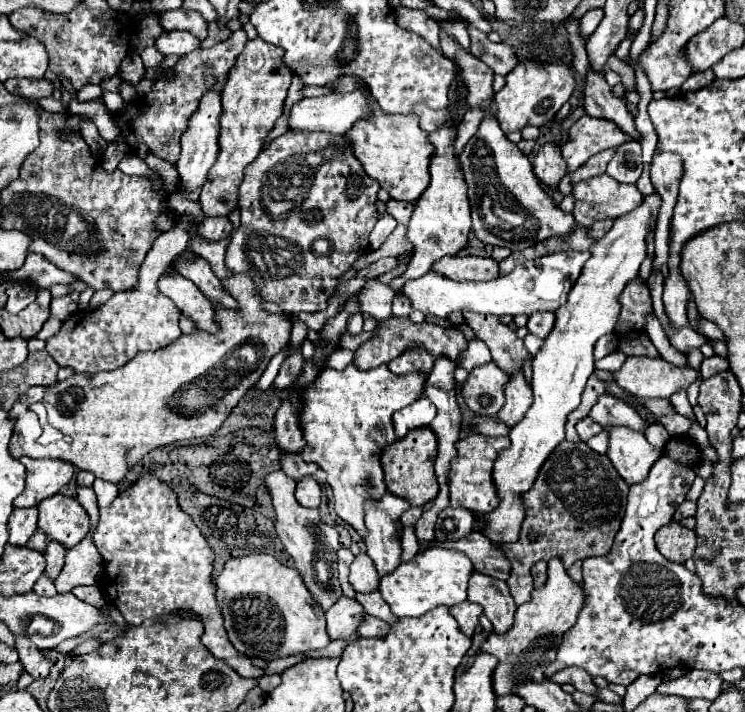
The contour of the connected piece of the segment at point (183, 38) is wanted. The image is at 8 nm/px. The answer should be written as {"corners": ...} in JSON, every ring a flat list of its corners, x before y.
{"corners":[[166,31,156,39,156,49,162,55,186,55,200,47,198,37,186,31]]}

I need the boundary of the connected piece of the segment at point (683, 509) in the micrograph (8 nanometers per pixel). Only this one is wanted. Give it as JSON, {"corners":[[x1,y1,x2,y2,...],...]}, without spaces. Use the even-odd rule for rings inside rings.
{"corners":[[684,501,678,509,676,509,676,515,674,515,674,521,680,521,682,517,692,517,696,513,696,503,694,501]]}

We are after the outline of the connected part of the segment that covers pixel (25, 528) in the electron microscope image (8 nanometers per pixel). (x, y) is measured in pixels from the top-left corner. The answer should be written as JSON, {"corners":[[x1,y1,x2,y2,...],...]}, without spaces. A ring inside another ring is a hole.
{"corners":[[36,507,28,509,14,509,10,519,8,519,8,529,10,529,10,545,14,547,26,547,30,537,34,535,36,527]]}

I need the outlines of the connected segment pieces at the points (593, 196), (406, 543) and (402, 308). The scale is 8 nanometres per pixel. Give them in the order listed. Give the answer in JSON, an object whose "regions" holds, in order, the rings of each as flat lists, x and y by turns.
{"regions":[[[606,173,578,183,572,195,576,199,572,215,584,227,598,219,622,217,642,203,642,193,636,185,622,185]],[[406,527,404,529,404,537,402,537,402,555,400,555,400,559,402,561,410,561,410,557,416,555,416,553,418,553,418,543,416,543,414,529]],[[397,293,392,303,392,314,396,317,409,316,411,313,409,300,400,293]]]}

